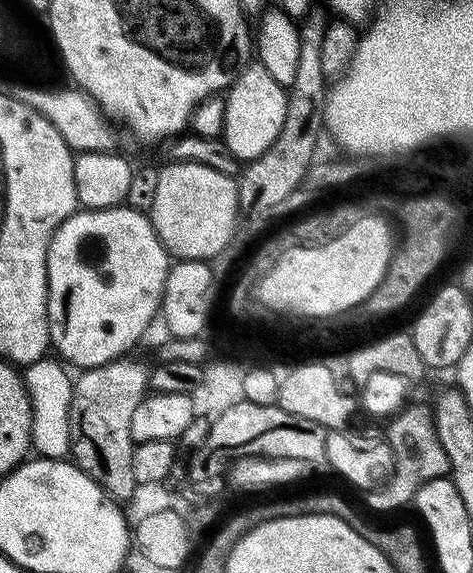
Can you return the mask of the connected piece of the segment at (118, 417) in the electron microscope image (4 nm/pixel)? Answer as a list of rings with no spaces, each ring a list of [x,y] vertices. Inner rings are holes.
[[[119,357],[111,363],[105,363],[99,367],[87,367],[82,375],[73,380],[72,401],[70,402],[70,455],[78,468],[92,481],[96,481],[102,490],[115,501],[130,499],[136,490],[136,484],[132,477],[132,453],[135,449],[135,441],[132,437],[132,416],[136,405],[145,399],[150,386],[149,366],[145,367],[138,359],[131,357]]]

